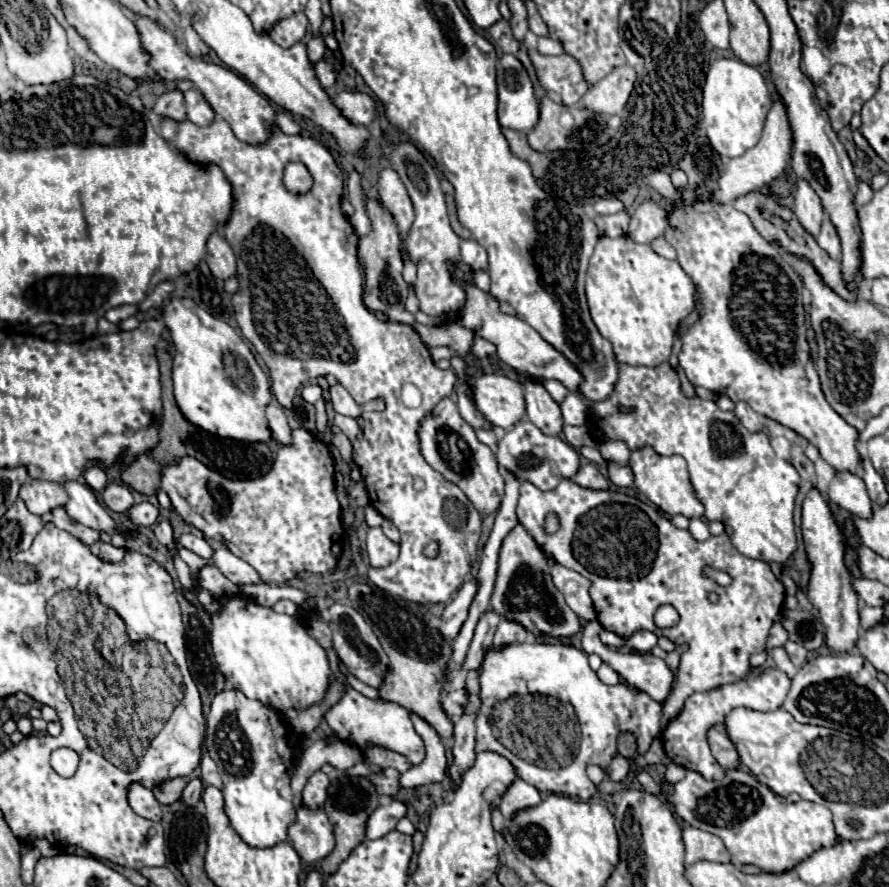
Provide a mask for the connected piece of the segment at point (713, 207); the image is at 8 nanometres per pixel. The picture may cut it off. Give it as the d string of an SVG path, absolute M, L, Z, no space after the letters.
M694 202L688 208L674 210L668 220L670 224L664 236L676 248L680 266L698 286L704 308L700 320L682 336L684 344L678 356L686 378L694 386L728 396L732 402L748 402L758 414L804 436L836 472L858 474L862 466L862 456L856 446L858 430L844 422L844 418L826 402L818 372L810 358L800 274L788 264L784 254L752 226L750 218L744 212L738 212L732 204Z

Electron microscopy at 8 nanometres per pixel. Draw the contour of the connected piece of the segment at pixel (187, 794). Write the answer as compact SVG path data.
M192 778L188 782L188 786L184 788L184 794L182 794L182 800L188 804L188 806L194 806L198 804L200 796L202 796L202 790L204 790L204 784L200 778Z

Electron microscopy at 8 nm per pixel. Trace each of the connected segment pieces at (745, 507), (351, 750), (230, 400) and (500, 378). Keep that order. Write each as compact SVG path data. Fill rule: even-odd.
M668 362L656 366L656 368L644 368L644 366L620 366L620 378L616 382L616 390L612 398L604 402L596 402L590 408L590 428L600 440L624 440L630 450L636 450L644 444L650 444L658 454L670 456L680 454L688 462L690 480L696 490L696 496L706 506L706 518L720 520L726 528L726 534L730 536L734 548L756 560L764 562L776 562L786 564L796 544L796 532L794 532L794 500L798 494L798 482L800 476L796 468L774 454L768 436L764 432L752 434L740 426L740 420L734 416L734 412L720 410L712 400L702 398L686 398L682 390L678 388L678 376L672 370ZM618 406L634 406L636 410L630 414L620 414Z
M314 740L312 744L308 744L300 756L300 760L296 762L296 770L294 770L294 802L296 806L300 806L300 798L302 798L302 788L308 780L308 776L316 770L320 770L322 764L334 764L340 770L348 770L354 764L358 764L364 758L364 754L360 750L356 750L354 746L348 746L340 740Z
M170 298L170 302L162 308L162 320L171 334L173 394L184 418L210 434L218 434L220 438L240 442L270 442L272 430L268 428L266 418L266 406L272 400L270 380L236 330L202 310L190 298Z
M484 374L470 380L472 398L486 420L510 430L526 414L524 388L518 380L504 374Z

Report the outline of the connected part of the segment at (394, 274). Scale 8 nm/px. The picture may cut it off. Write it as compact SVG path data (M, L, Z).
M368 200L368 218L372 222L372 232L364 238L360 238L358 256L362 258L364 272L366 272L366 288L364 288L364 304L374 310L388 316L392 322L402 322L414 326L414 314L404 308L406 296L408 296L408 284L402 278L402 258L400 258L400 236L396 230L396 224L392 222L392 216L376 202Z

